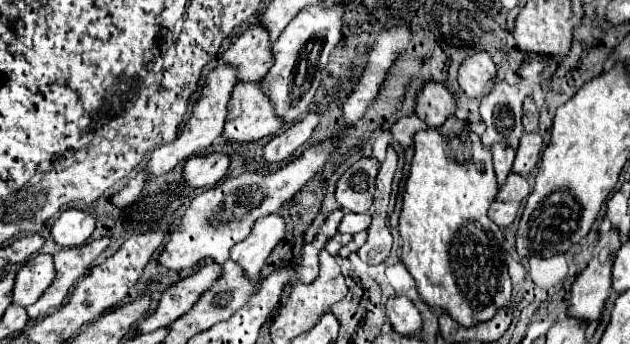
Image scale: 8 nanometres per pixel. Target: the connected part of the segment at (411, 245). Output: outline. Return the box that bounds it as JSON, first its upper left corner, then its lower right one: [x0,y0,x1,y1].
[398,113,512,327]

